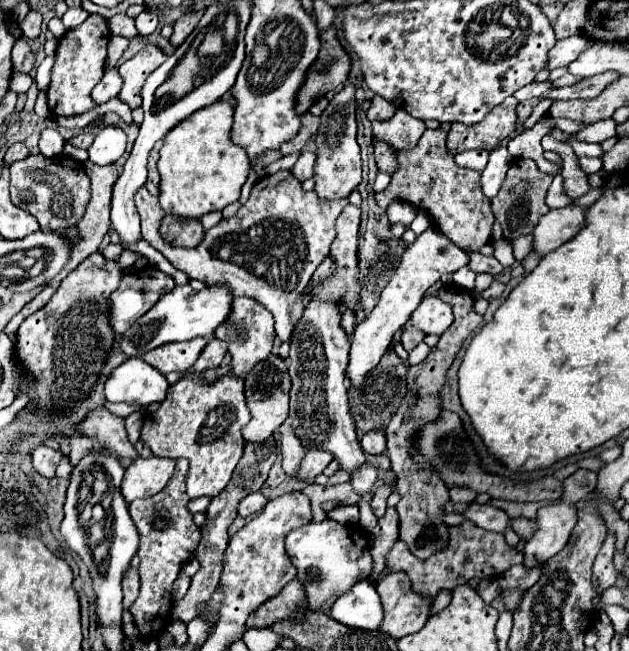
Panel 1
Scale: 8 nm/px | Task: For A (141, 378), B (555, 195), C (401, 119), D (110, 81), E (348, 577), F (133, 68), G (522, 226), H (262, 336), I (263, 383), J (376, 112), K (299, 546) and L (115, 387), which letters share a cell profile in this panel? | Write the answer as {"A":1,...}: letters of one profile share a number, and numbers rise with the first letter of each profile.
{"A":1,"B":2,"C":3,"D":4,"E":5,"F":6,"G":7,"H":8,"I":9,"J":10,"K":5,"L":1}

